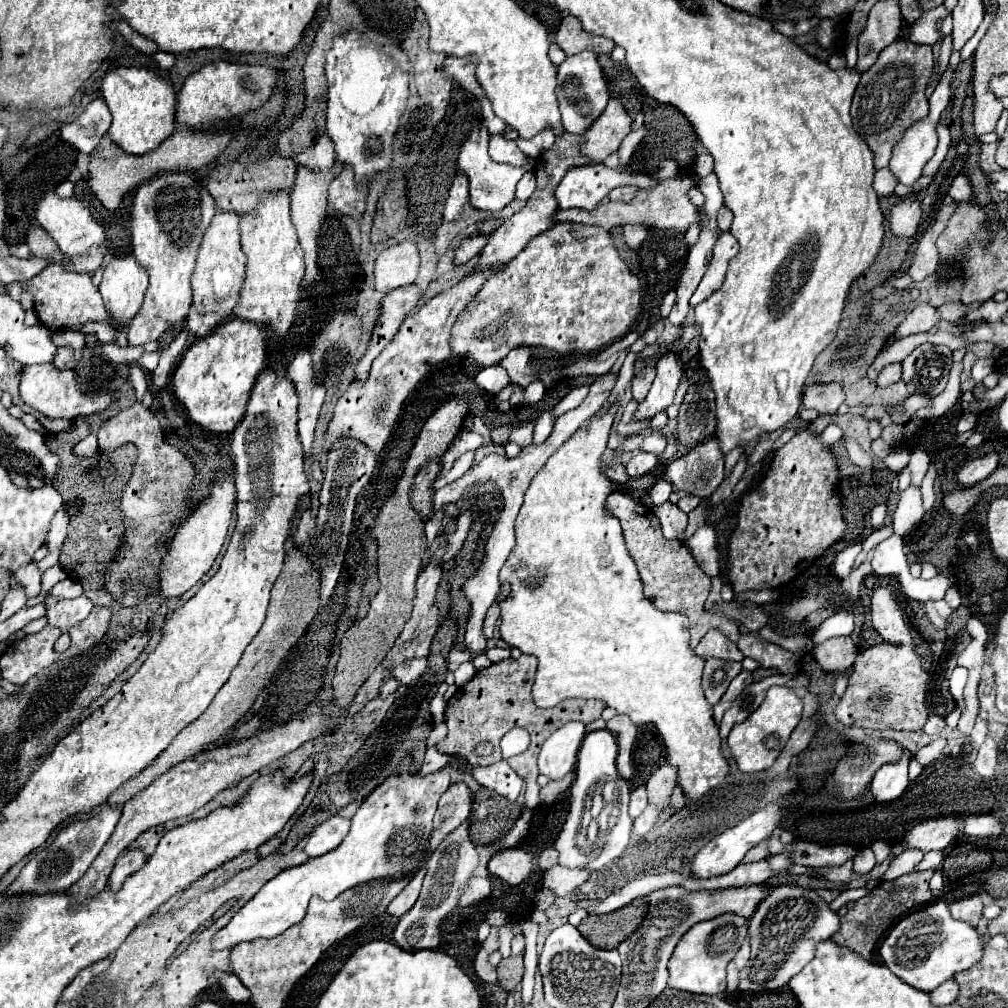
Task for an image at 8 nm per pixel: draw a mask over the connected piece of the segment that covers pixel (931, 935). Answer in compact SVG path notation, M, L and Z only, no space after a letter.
M933 902L933 906L925 906L923 910L917 910L909 916L905 916L887 936L887 940L881 946L881 958L887 964L887 968L899 976L901 980L905 980L907 984L911 984L917 990L923 992L933 992L937 986L941 986L943 982L947 982L949 978L953 978L957 972L967 970L969 966L973 966L975 962L979 962L979 958L983 956L983 942L981 936L977 932L975 926L971 926L969 922L963 920L955 920L947 908L945 902Z

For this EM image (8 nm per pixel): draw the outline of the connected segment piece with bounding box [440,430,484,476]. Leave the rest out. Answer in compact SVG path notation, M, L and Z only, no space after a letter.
M462 430L452 442L454 444L452 444L442 456L440 475L445 476L450 472L456 457L460 457L467 451L476 450L483 442L484 438L482 435Z

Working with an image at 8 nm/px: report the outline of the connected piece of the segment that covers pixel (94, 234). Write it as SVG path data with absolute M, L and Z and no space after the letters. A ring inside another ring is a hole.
M49 192L49 194L45 194L39 200L35 216L37 216L39 224L49 232L49 236L57 242L57 246L61 248L61 252L65 256L69 256L69 258L83 256L83 254L87 254L87 250L91 246L99 246L105 240L101 224L91 216L91 212L77 198L61 200L59 196L55 196L55 192Z

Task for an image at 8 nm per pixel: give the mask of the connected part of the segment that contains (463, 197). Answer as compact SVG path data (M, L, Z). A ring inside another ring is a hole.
M459 172L449 188L449 198L447 198L445 208L443 208L443 220L445 222L457 220L459 212L467 200L469 200L469 180L463 172Z

